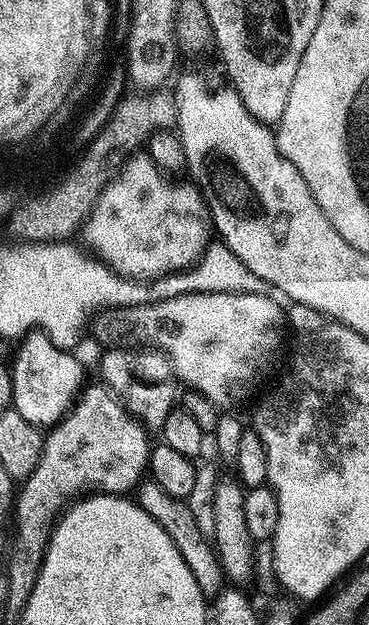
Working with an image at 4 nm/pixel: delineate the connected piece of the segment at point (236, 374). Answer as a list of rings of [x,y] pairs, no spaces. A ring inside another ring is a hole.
[[[183,294],[177,298],[162,298],[155,302],[147,302],[145,306],[121,306],[119,308],[108,308],[97,313],[94,318],[96,322],[96,338],[100,342],[105,342],[108,348],[132,348],[135,342],[141,342],[141,347],[151,348],[167,356],[176,372],[177,379],[185,387],[197,390],[200,394],[205,394],[217,408],[234,408],[239,402],[244,402],[260,386],[260,381],[268,374],[268,369],[276,362],[276,357],[280,354],[280,345],[284,342],[284,330],[286,334],[286,314],[278,303],[268,294]]]

